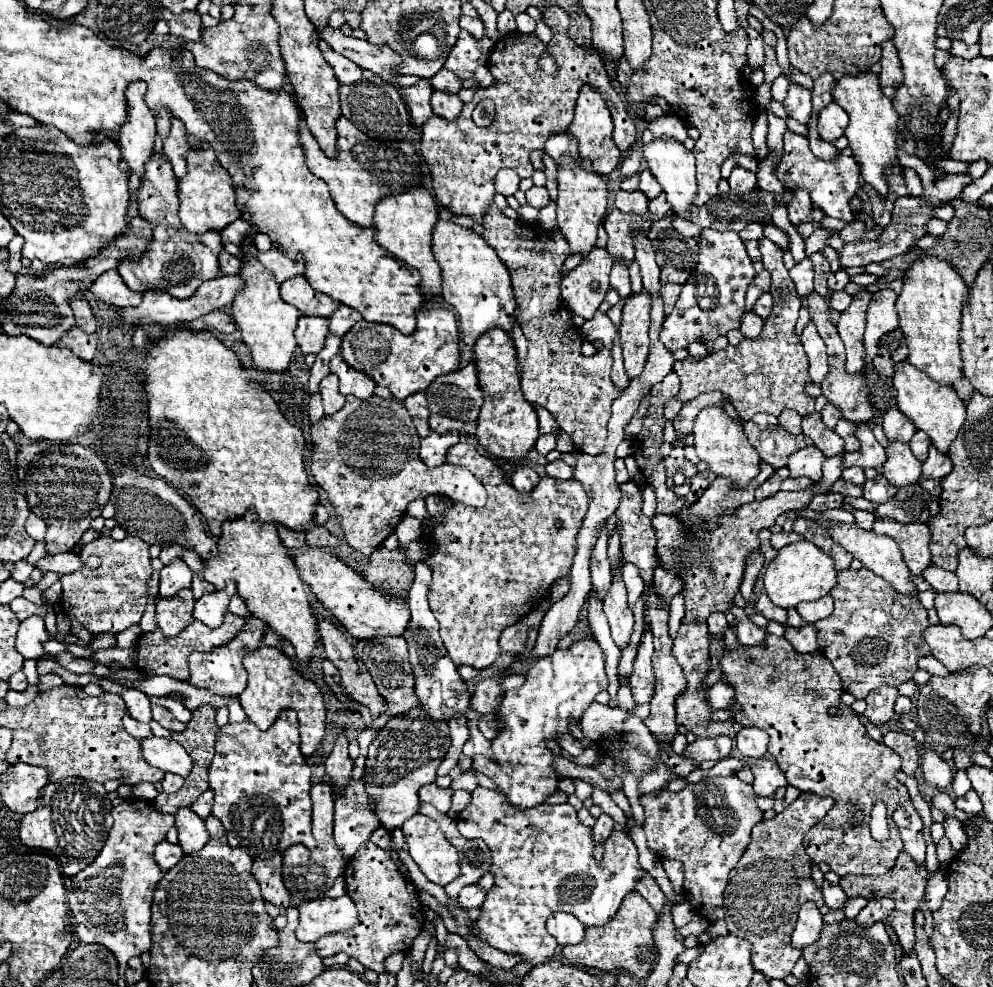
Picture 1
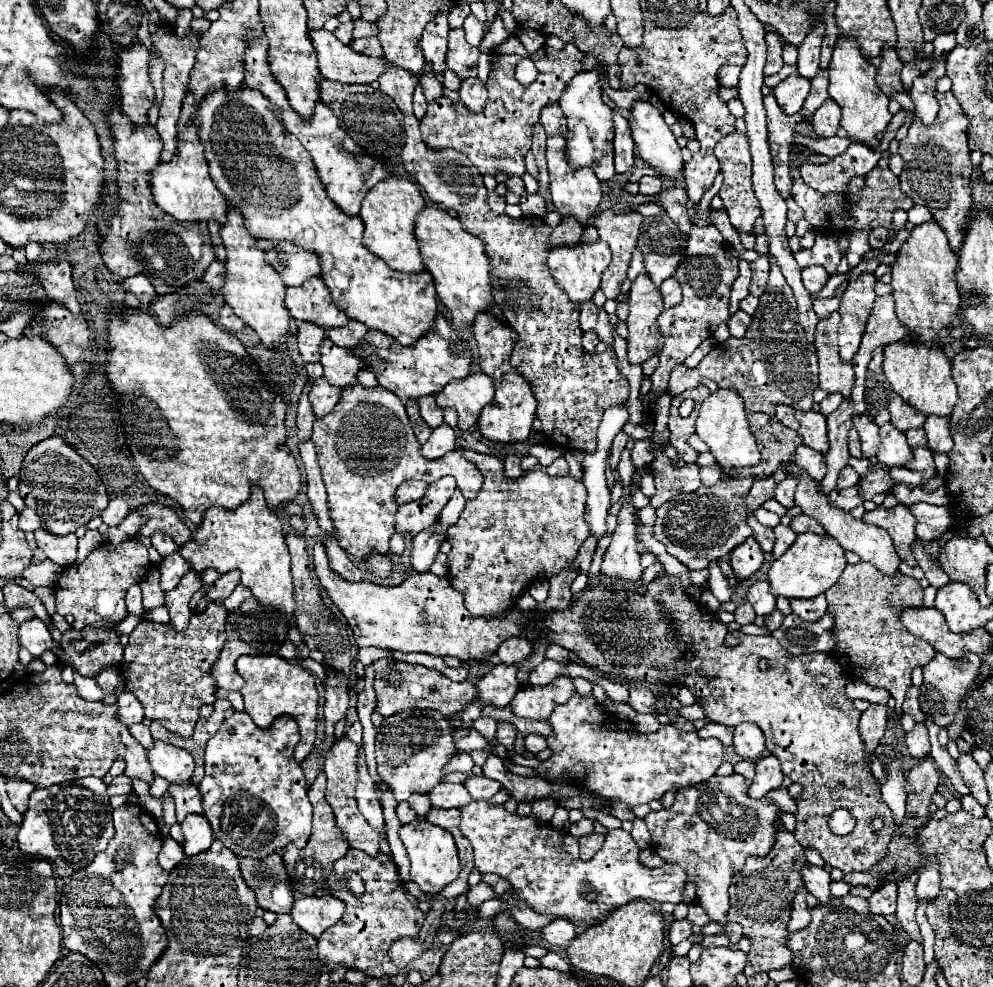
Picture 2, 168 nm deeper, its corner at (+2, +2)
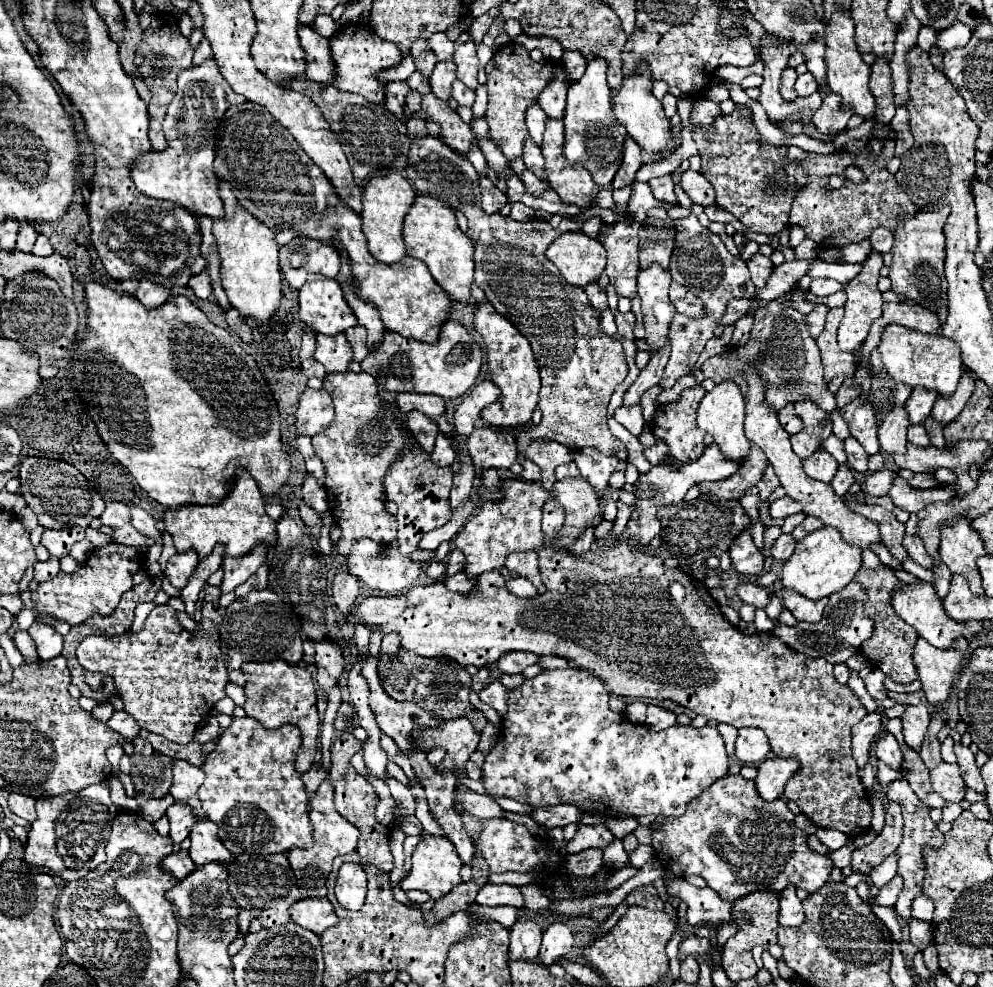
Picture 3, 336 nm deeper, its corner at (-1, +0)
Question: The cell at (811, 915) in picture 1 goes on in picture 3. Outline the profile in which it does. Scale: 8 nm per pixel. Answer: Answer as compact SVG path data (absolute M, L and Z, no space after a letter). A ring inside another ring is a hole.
M787 885L779 897L779 923L785 927L793 927L803 923L803 907L795 893L795 885Z

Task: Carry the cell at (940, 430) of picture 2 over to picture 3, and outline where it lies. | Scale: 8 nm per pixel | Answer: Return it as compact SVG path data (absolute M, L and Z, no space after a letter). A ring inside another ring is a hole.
M963 373L961 379L959 379L957 389L951 395L939 395L937 397L931 415L939 423L943 423L943 425L951 423L961 413L961 409L965 407L965 403L969 401L969 397L971 397L971 393L975 389L975 379L977 377L973 373Z

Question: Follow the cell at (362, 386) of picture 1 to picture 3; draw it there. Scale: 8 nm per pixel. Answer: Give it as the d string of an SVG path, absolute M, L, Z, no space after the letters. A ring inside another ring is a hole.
M317 333L315 337L317 337L317 349L313 357L325 365L327 373L347 371L347 365L351 361L351 347L345 333L339 333L333 337Z

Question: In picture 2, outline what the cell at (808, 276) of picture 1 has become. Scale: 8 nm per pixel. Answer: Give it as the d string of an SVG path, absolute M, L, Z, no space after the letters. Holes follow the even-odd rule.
M810 265L810 267L802 269L802 281L804 281L804 287L808 289L808 293L816 293L828 281L828 273L822 265Z

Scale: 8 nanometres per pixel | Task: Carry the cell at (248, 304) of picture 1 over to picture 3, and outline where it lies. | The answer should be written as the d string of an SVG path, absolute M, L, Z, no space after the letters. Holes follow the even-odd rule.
M219 181L219 195L225 203L225 215L221 219L213 221L213 235L219 247L221 257L221 283L229 297L229 303L243 315L251 317L255 321L267 321L271 315L275 315L279 301L281 301L281 273L279 273L279 245L275 243L275 231L265 227L261 221L257 221L249 211L245 211L237 197L233 195L227 181Z

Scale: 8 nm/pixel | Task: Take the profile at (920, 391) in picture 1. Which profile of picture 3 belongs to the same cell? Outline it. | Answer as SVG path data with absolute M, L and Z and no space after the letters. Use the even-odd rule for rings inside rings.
M887 325L881 333L879 343L881 359L889 371L889 375L897 383L905 383L909 387L927 387L935 389L939 395L951 395L955 391L957 381L961 377L961 351L959 345L943 335L931 335L931 333L919 333L913 329L907 329L903 325Z

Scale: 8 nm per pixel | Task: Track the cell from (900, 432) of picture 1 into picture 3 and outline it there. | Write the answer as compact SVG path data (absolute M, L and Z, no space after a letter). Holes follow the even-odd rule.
M915 387L905 403L907 413L909 413L909 421L923 423L931 415L935 399L937 399L937 391L931 391L925 387Z

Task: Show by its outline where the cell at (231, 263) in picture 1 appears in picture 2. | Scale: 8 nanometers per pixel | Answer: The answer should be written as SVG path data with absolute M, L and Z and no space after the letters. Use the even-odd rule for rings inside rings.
M214 259L212 265L204 273L204 281L208 281L208 285L212 285L218 291L220 285L224 283L224 279L226 279L226 265L222 261Z

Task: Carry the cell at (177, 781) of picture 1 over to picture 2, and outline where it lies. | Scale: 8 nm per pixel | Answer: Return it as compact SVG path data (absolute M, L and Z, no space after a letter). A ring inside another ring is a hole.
M172 783L168 793L174 797L178 823L188 813L198 813L198 815L204 813L204 809L202 809L202 793L198 791L196 785L192 785L192 783Z

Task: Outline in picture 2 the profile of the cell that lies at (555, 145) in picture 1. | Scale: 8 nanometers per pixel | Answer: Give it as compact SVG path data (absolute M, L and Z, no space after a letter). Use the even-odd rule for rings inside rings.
M560 105L544 107L542 115L540 115L540 123L542 123L542 127L544 127L548 137L552 137L552 135L562 135L564 137L568 133Z

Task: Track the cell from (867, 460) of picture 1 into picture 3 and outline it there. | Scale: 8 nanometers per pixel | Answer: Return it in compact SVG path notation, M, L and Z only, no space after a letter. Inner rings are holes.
M857 397L841 409L841 415L847 421L851 435L865 447L865 451L869 455L877 453L879 451L877 419L875 419L875 411L873 411L871 403Z

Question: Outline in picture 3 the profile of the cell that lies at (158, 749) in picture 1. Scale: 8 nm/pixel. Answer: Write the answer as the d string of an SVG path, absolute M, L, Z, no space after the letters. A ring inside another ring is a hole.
M173 761L173 785L171 795L177 803L193 807L193 815L197 819L205 819L205 811L201 809L201 801L197 795L197 789L203 785L205 773L201 767L195 767L187 761Z

